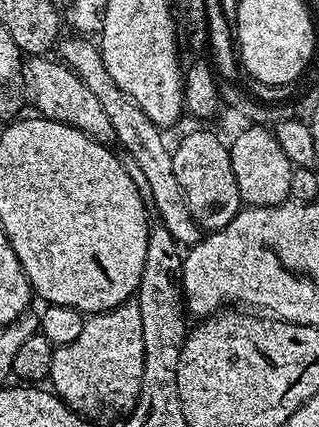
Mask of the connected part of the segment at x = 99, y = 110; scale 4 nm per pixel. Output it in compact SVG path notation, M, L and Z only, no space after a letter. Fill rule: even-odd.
M31 56L25 62L25 86L31 89L31 98L40 115L57 124L65 124L69 128L77 128L85 136L95 142L111 144L115 142L115 133L109 122L105 107L97 100L97 96L62 61L51 56Z

